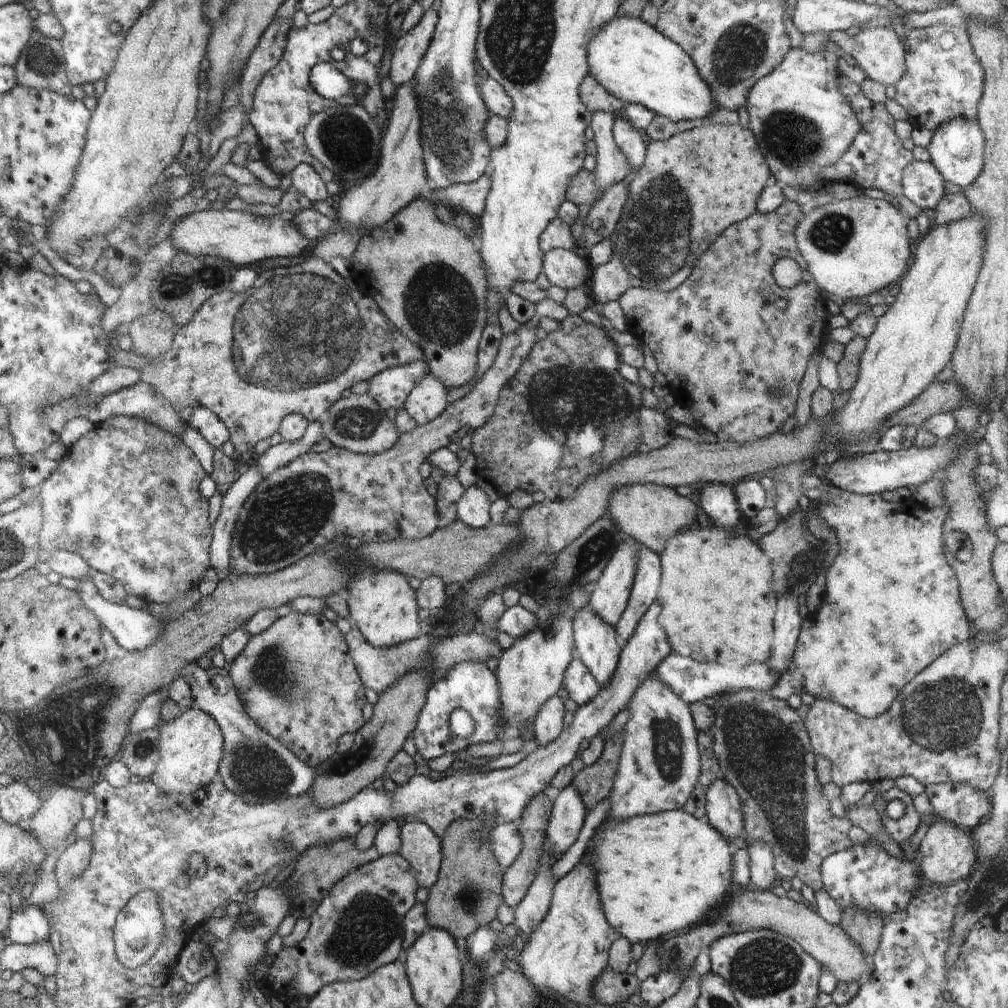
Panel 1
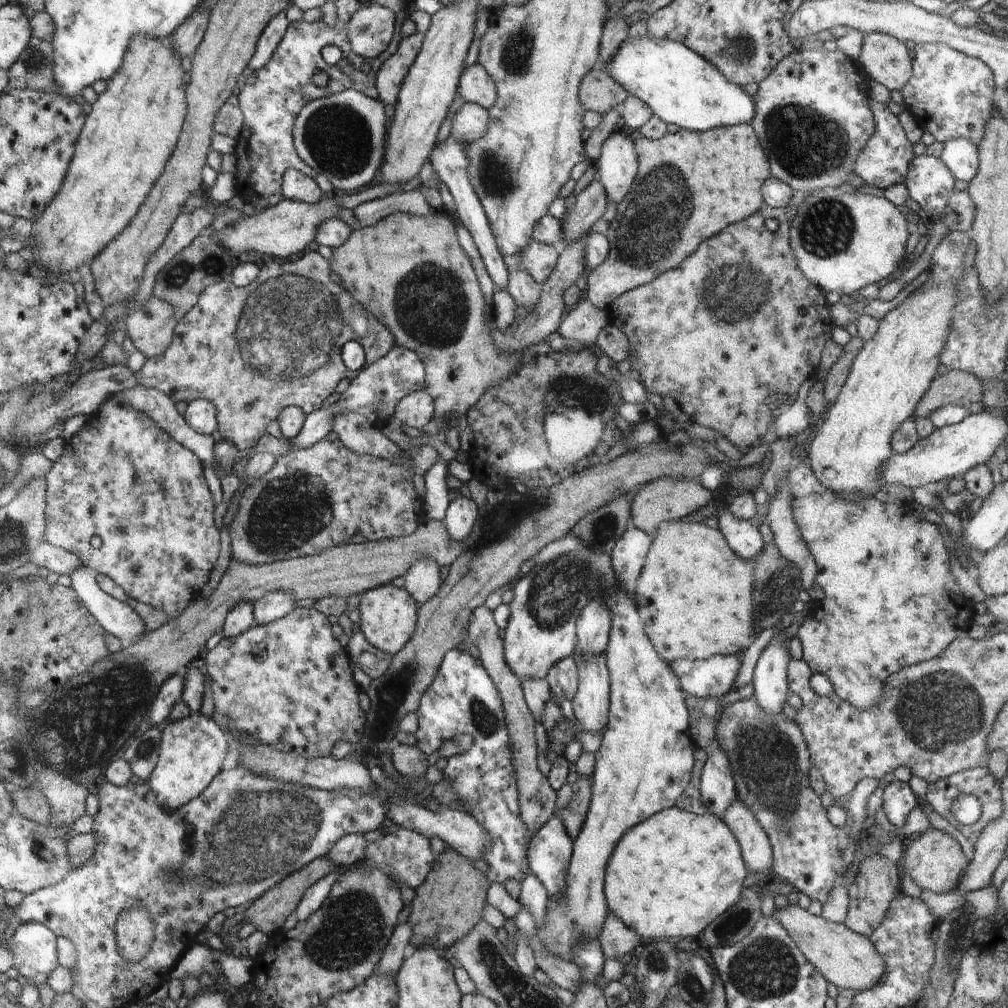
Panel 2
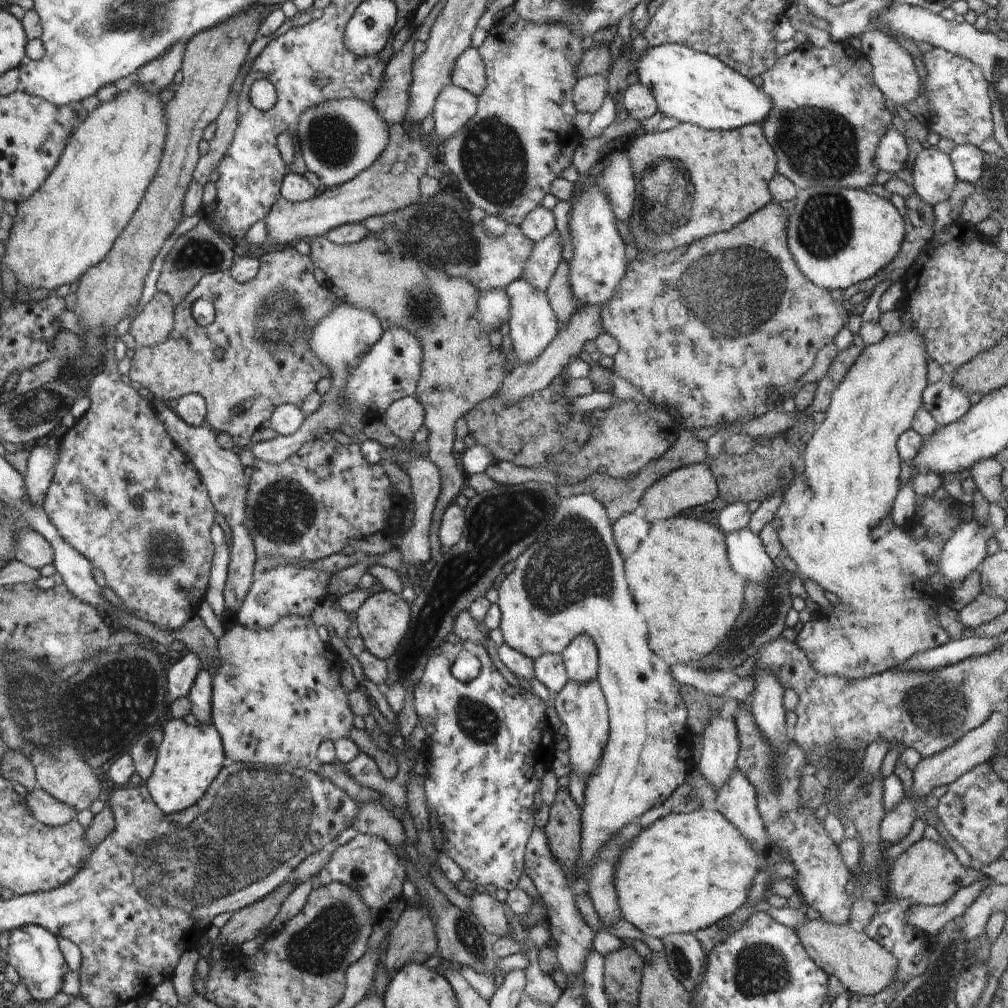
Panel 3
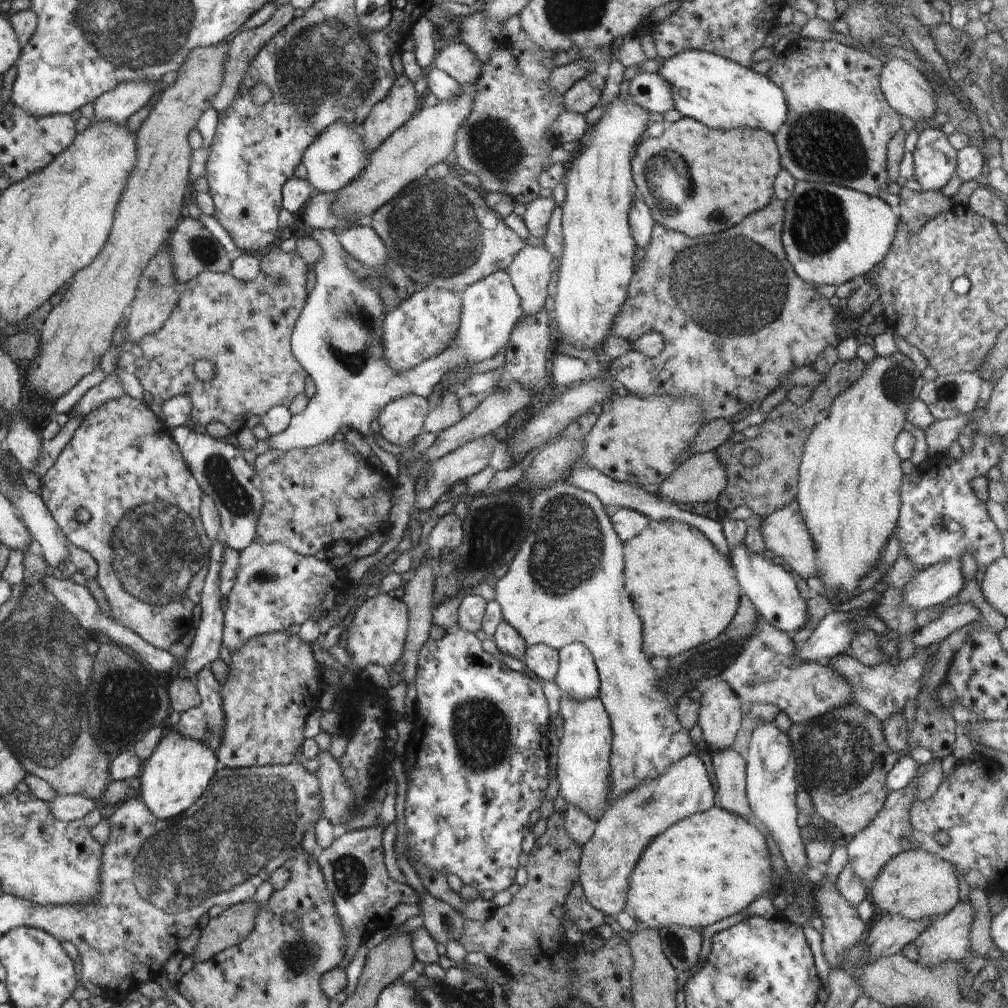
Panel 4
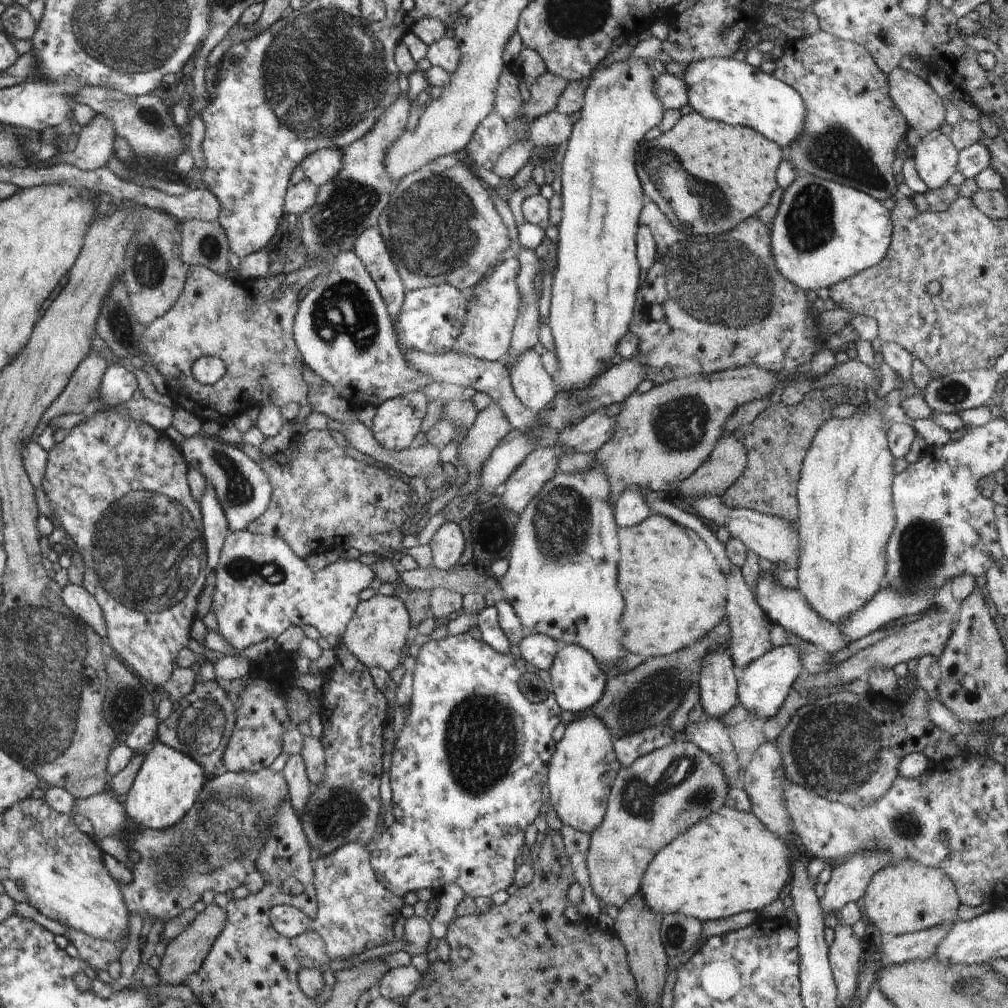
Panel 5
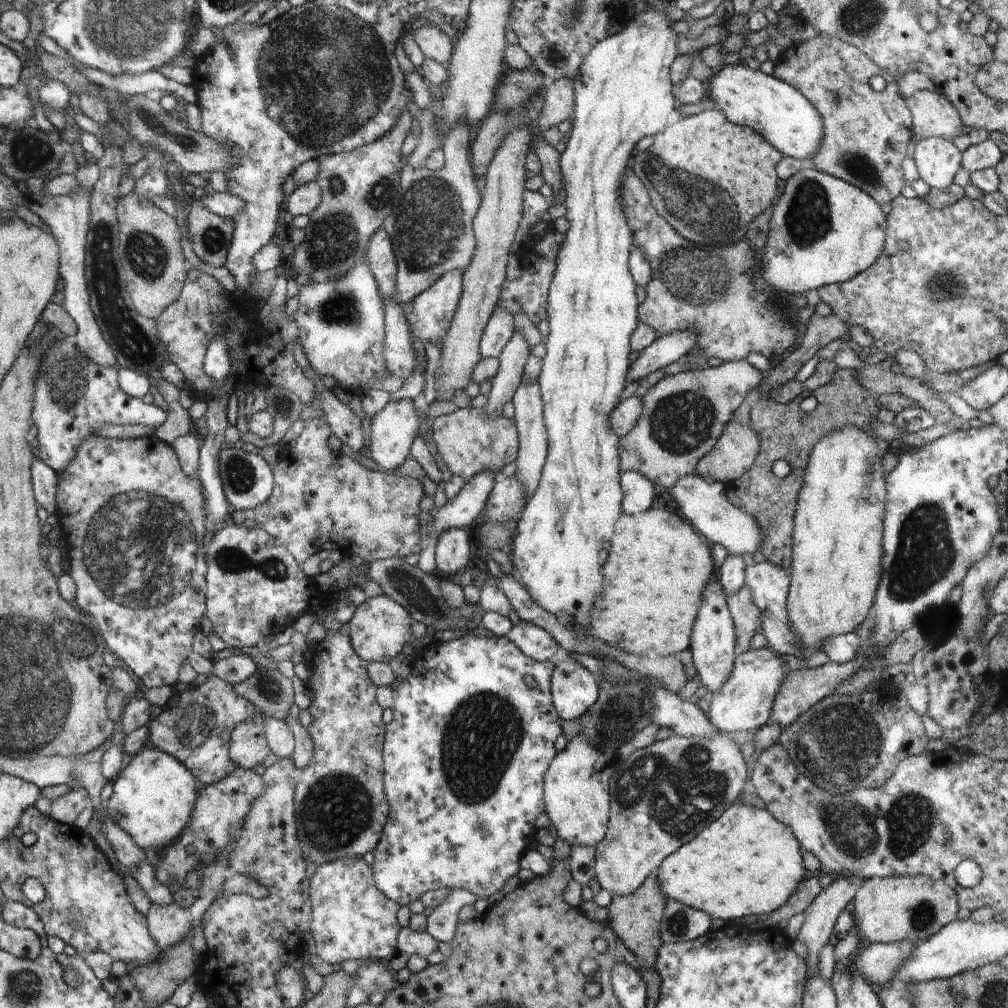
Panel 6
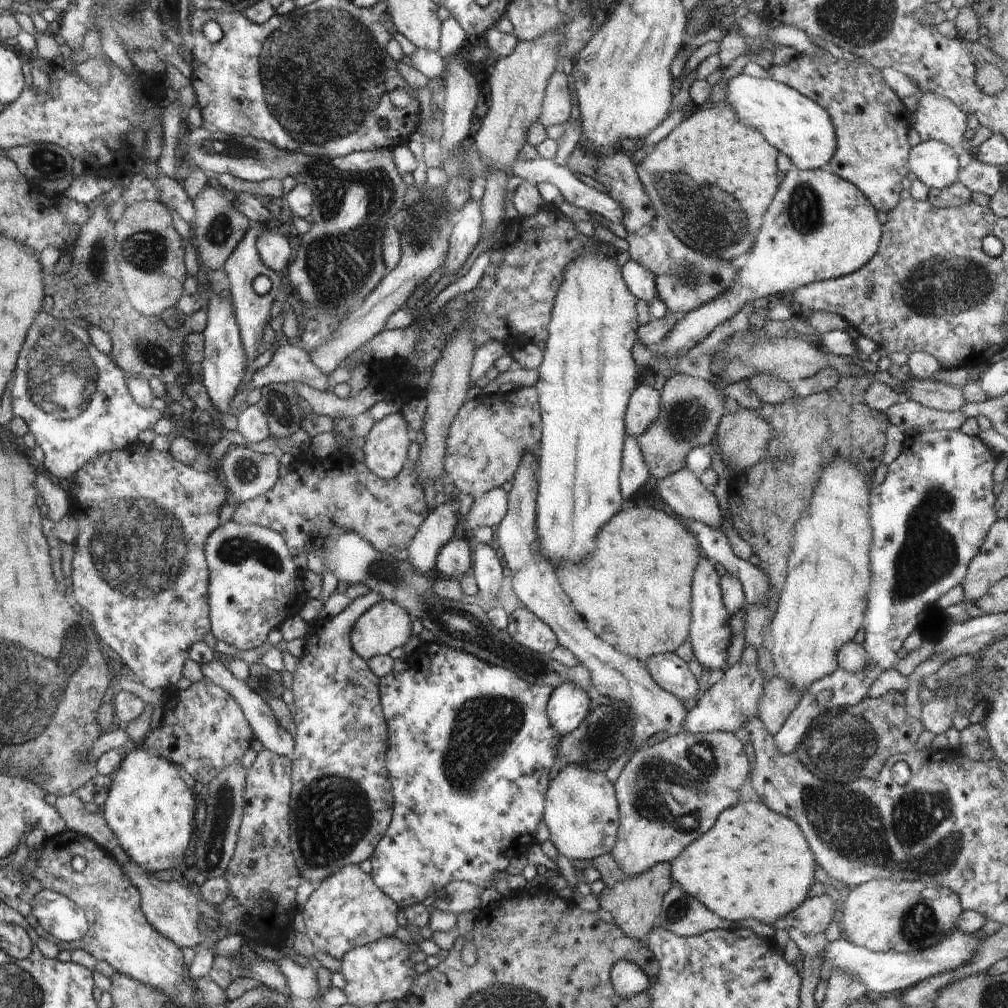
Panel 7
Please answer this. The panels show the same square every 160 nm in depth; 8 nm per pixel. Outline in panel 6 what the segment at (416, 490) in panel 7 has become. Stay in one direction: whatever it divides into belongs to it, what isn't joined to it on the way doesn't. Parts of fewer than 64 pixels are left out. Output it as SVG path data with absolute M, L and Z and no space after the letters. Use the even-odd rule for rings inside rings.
M312 417L307 421L304 433L293 446L285 446L281 450L280 460L272 464L274 472L274 492L265 503L253 509L236 511L232 509L230 521L247 529L264 529L277 538L293 553L298 564L305 562L308 556L319 553L326 542L334 542L344 556L353 554L366 562L378 559L399 559L410 554L420 554L420 533L418 533L420 500L425 494L422 483L412 477L402 477L398 472L378 471L366 468L362 460L354 460L354 456L343 455L342 451L334 451L328 447L328 437L332 429L324 418Z

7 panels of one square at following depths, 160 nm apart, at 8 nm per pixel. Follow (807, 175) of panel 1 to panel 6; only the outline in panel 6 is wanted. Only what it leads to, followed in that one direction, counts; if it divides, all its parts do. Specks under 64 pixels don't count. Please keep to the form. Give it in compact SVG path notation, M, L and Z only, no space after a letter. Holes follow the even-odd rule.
M818 33L807 41L795 42L780 52L775 59L773 75L781 81L798 89L806 100L821 115L823 129L821 145L807 166L812 166L820 172L842 179L848 184L863 190L878 204L892 202L901 195L904 186L902 161L906 155L906 146L911 143L912 132L911 112L906 106L904 97L899 91L896 79L874 61L856 49L850 43L836 37ZM879 74L886 80L887 87L882 92L876 92L870 87L868 80L871 76Z

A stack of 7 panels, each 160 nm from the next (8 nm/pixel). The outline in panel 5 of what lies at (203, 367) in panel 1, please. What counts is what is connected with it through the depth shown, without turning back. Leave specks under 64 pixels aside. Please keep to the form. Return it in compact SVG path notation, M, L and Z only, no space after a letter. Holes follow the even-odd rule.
M190 265L189 278L175 306L149 324L141 336L143 352L162 374L166 395L171 397L176 407L188 410L202 422L214 421L223 426L250 406L276 405L280 408L288 403L306 405L308 384L302 377L305 363L293 339L293 327L300 306L298 294L312 278L314 272L302 267L302 270L268 273L262 278L242 282L202 265ZM201 356L220 357L225 362L226 374L213 385L205 385L194 376L194 364Z

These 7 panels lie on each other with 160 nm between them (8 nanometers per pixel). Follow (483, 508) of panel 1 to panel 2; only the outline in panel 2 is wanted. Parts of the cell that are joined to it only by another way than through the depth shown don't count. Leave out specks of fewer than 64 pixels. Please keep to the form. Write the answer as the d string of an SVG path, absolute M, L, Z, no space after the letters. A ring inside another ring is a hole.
M463 495L450 501L443 521L452 538L463 541L470 534L478 518L478 507L472 498Z

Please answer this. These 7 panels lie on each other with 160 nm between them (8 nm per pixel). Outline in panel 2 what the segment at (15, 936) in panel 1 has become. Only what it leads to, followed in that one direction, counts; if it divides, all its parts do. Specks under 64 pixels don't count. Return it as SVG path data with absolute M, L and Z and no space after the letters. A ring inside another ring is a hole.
M27 922L22 923L12 937L6 942L10 954L13 956L12 965L19 970L19 974L28 984L48 983L50 973L56 968L56 933L45 924Z

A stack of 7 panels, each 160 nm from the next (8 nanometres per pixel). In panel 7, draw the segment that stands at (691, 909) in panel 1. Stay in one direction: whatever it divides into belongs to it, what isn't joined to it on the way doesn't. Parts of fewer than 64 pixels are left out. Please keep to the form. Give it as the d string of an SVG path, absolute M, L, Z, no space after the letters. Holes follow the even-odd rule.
M740 800L737 805L723 810L712 828L690 843L670 864L674 884L716 916L734 922L754 918L767 923L784 918L810 896L810 889L818 887L814 878L817 860L800 827L762 802Z

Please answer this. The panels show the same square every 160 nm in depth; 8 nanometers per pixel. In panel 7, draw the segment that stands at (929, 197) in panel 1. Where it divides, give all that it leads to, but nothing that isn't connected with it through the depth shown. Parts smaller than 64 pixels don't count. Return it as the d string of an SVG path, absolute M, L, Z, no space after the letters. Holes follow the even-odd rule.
M932 139L911 147L908 166L928 188L943 189L959 180L958 157L959 150Z

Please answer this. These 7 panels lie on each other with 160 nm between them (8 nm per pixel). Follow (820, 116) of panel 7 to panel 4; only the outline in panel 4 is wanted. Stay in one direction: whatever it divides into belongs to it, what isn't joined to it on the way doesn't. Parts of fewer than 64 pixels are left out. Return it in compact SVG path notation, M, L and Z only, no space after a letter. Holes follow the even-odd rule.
M699 50L658 58L658 74L669 84L673 108L711 129L764 129L771 135L784 124L788 105L783 90L766 75L733 60Z

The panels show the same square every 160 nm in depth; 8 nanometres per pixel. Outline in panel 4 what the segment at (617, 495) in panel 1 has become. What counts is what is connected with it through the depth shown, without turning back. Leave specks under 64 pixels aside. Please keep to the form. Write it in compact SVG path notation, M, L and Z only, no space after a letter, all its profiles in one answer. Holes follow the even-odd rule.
M713 451L686 457L668 479L664 480L653 491L670 503L679 502L698 504L698 502L714 502L725 489L727 476L725 468L721 465L717 454Z

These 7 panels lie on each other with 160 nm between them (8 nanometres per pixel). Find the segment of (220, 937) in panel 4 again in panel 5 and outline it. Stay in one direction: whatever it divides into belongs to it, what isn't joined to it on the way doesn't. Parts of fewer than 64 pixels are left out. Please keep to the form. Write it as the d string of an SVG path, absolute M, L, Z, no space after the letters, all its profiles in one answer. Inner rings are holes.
M209 905L203 912L198 913L192 924L170 944L165 946L165 952L161 957L162 964L157 969L161 978L160 983L172 985L185 984L193 972L200 970L202 963L208 958L213 944L218 936L221 935L221 932L225 930L226 923L228 922L225 909L219 905Z

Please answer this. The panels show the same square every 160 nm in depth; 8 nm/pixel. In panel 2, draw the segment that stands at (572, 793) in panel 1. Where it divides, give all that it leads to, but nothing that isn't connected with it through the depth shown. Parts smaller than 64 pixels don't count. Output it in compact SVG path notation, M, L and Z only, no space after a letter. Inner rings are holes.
M554 815L528 844L529 872L544 883L549 900L558 898L564 892L573 842L563 820Z

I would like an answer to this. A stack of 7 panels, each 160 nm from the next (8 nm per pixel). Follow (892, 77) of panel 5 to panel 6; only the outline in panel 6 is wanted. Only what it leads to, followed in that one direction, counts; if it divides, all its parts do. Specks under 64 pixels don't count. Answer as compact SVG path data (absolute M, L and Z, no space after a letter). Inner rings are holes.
M918 89L909 94L904 100L911 112L912 132L915 136L920 136L920 140L926 137L944 137L954 140L962 135L964 124L959 117L958 111L942 92Z

